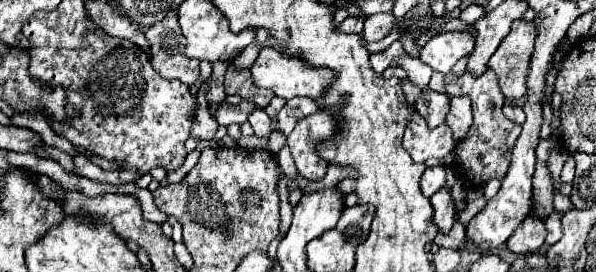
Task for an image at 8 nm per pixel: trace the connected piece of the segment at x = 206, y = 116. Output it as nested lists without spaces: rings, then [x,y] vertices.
[[[211,77],[205,81],[198,92],[197,96],[197,117],[195,117],[195,125],[191,131],[191,137],[199,137],[199,139],[211,139],[217,133],[219,123],[215,121],[215,117],[211,117],[209,113],[209,103],[206,100],[207,84]]]

